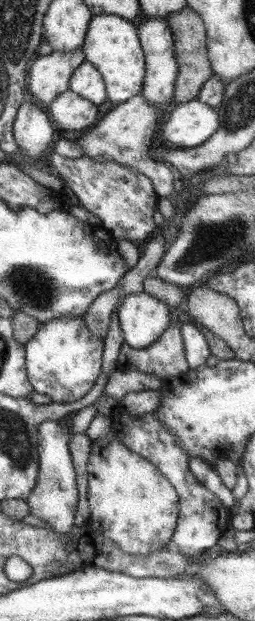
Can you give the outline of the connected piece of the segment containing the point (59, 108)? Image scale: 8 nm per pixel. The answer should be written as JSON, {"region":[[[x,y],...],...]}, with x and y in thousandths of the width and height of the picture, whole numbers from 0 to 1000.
{"region":[[[278,143],[216,156],[176,177],[224,206],[239,206],[247,213],[278,209],[278,216],[373,205],[388,193],[384,169],[294,151]]]}

